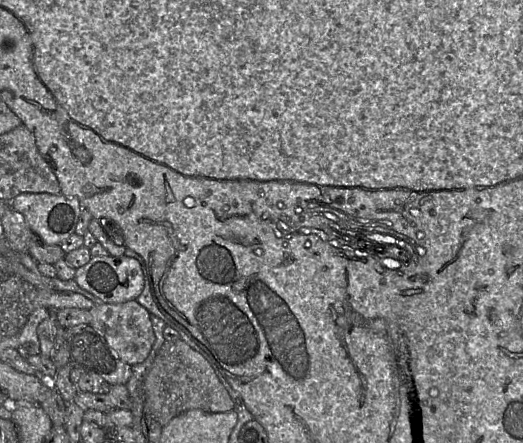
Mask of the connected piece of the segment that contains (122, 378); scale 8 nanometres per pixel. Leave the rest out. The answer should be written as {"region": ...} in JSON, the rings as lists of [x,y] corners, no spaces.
{"region":[[[89,324],[64,328],[63,336],[72,367],[97,374],[108,385],[125,385],[129,381],[131,365],[121,361],[103,336]]]}

